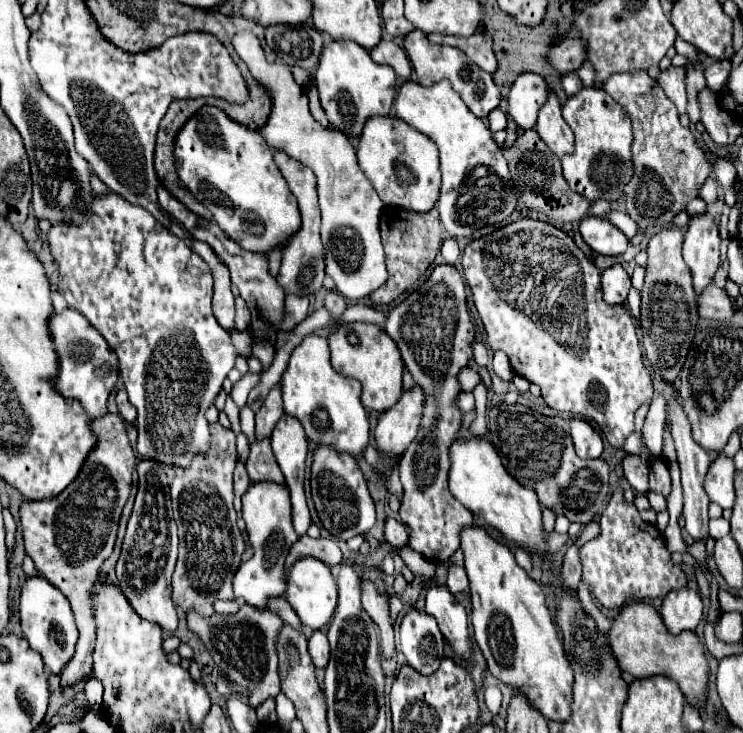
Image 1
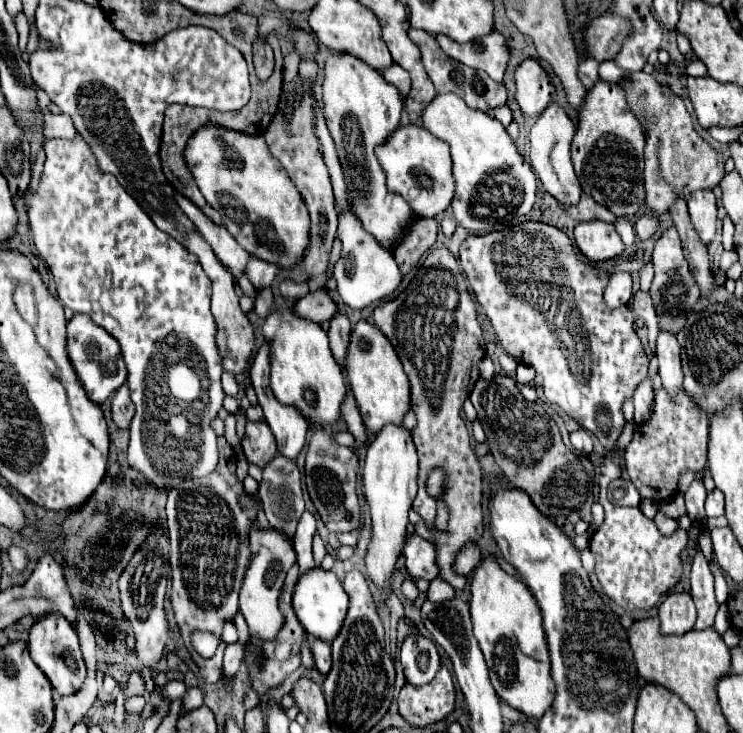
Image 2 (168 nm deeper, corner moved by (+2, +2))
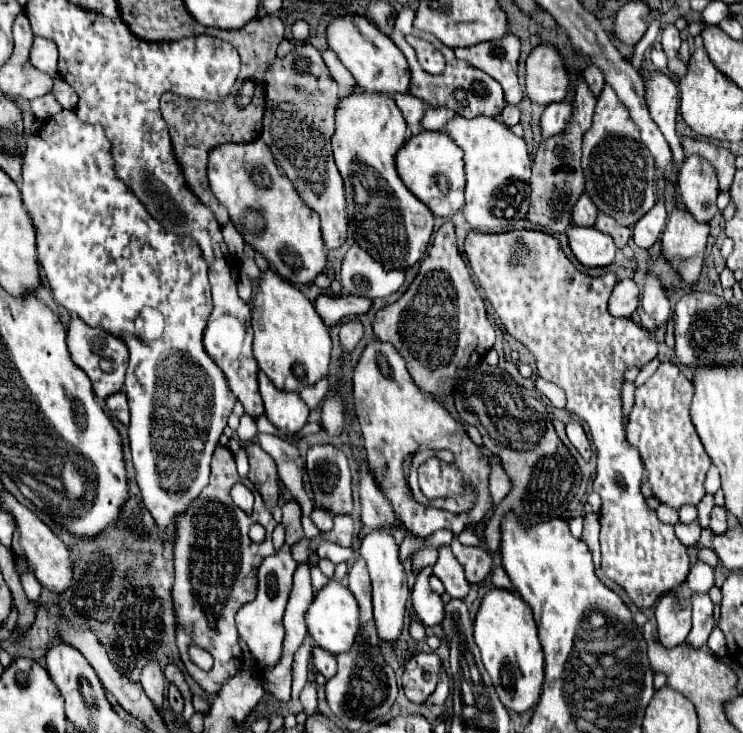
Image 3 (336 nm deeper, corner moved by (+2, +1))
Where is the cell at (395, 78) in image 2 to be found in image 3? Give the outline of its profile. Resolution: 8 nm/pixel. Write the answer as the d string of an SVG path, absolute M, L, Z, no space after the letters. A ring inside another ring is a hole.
M393 94L395 104L399 106L399 110L403 112L409 128L413 130L413 134L421 132L421 118L425 112L425 104L419 98L413 98L413 94Z

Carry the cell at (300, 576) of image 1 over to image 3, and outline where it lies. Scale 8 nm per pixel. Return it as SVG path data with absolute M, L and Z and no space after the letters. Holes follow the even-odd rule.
M331 578L315 594L313 602L309 604L309 610L305 612L305 624L307 624L307 630L309 630L311 638L315 640L315 644L321 646L323 650L327 650L331 654L347 652L351 648L351 644L355 642L355 636L359 630L359 608L357 608L353 594L349 592L349 588L343 586L339 580Z

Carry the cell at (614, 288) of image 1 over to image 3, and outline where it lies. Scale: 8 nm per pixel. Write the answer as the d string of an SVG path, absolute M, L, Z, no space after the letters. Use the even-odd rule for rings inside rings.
M623 278L615 284L609 298L609 312L613 316L631 316L639 306L639 286L631 278Z

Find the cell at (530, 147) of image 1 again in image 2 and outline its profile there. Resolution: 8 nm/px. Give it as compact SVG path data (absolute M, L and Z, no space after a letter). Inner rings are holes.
M583 193L583 197L581 197L581 201L579 201L579 205L575 205L573 209L565 209L565 207L561 207L569 217L573 217L577 223L581 223L581 221L595 221L595 219L599 219L599 221L607 221L607 223L615 223L615 215L613 213L609 213L609 209L605 209L603 205L599 205L599 203L595 203L589 195L585 195Z

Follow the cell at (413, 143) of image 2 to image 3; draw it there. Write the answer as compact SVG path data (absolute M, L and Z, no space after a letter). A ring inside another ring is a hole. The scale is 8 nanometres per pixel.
M421 132L409 138L395 158L397 174L403 184L437 216L449 218L457 210L463 208L463 188L465 188L465 174L463 174L463 152L459 146L445 134L445 132Z

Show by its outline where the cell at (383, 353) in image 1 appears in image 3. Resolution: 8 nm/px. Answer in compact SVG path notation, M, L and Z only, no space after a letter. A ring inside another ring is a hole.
M377 338L365 346L353 372L353 398L369 468L373 470L379 486L383 488L393 510L397 512L397 518L407 526L409 532L417 536L429 536L445 528L451 530L453 534L459 534L467 524L475 524L485 518L491 502L487 482L489 478L487 458L469 440L465 428L461 426L459 430L459 422L455 422L455 418L437 400L425 398L417 390L417 386L409 376L405 360L397 354L397 350L393 350L393 346ZM423 448L433 450L449 448L453 452L455 462L459 466L459 476L463 476L467 486L473 488L475 492L475 506L467 514L453 514L445 510L425 508L421 504L415 504L415 500L409 496L409 486L403 476L403 458Z

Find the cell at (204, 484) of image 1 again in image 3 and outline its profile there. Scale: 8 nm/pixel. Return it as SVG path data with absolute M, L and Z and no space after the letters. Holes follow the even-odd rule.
M217 446L213 454L211 484L189 504L187 510L177 514L173 522L177 530L177 538L173 538L175 584L171 592L173 608L177 614L175 638L187 672L207 694L219 690L219 686L227 678L231 678L243 664L243 652L239 646L239 634L233 616L241 604L249 602L255 596L255 590L251 586L255 582L255 570L265 556L275 552L271 544L271 532L277 526L277 522L265 508L259 490L253 490L255 508L251 514L247 514L241 508L237 508L229 496L229 490L235 482L241 482L241 478L235 468L233 452L225 446ZM255 522L259 522L265 528L265 540L261 544L255 544L249 538L249 528ZM191 642L203 646L213 654L215 664L209 672L203 672L189 660L187 646Z

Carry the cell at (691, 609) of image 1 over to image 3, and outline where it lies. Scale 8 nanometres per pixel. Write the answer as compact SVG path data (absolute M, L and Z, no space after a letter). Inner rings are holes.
M687 584L661 596L655 608L659 642L667 648L683 644L691 630L691 590Z

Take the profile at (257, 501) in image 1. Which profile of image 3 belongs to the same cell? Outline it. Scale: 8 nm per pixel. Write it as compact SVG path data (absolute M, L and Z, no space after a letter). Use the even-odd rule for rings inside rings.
M287 544L281 546L269 558L265 558L261 562L261 566L257 568L257 594L255 594L255 598L251 602L245 602L235 616L241 640L251 648L251 652L255 654L255 658L261 664L275 664L281 658L281 650L283 650L281 646L283 646L283 638L285 638L283 612L285 612L289 590L293 584L295 568L297 568L297 564L291 558L291 550Z

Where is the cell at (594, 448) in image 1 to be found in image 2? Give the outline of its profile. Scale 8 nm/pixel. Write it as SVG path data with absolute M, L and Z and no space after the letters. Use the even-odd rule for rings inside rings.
M577 429L577 431L571 433L571 445L573 445L573 449L583 451L583 453L591 453L593 451L591 435L585 429Z

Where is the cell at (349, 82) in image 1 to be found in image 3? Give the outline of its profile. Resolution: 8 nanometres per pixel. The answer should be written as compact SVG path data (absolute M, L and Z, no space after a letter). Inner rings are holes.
M355 86L337 106L331 144L345 182L349 228L355 242L385 268L413 266L425 254L433 232L431 210L413 198L395 170L395 154L407 140L405 132L405 118L389 94L369 94Z

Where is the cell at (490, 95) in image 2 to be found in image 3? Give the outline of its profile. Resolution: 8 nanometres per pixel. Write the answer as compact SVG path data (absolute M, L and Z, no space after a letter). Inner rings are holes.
M399 20L395 22L395 34L391 36L391 40L397 44L397 48L405 54L407 62L409 62L409 70L411 70L411 84L409 84L409 92L417 98L421 98L423 102L427 104L433 104L433 106L445 106L457 114L463 114L467 118L475 118L475 116L499 116L503 106L505 106L505 98L503 98L503 90L501 86L497 86L497 82L493 82L493 78L489 78L487 74L481 74L481 70L477 70L475 66L469 66L467 62L461 62L455 58L453 50L445 44L441 44L439 40L431 38L429 34L419 34L423 40L431 42L443 56L445 56L445 70L441 74L429 74L425 72L419 62L417 62L417 56L415 56L415 50L405 42L405 34L403 28L399 28Z

